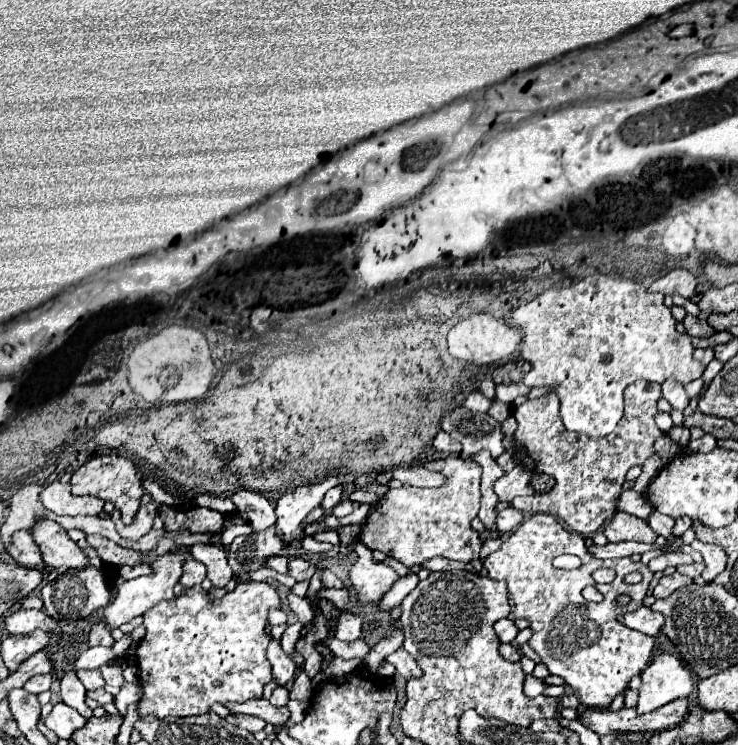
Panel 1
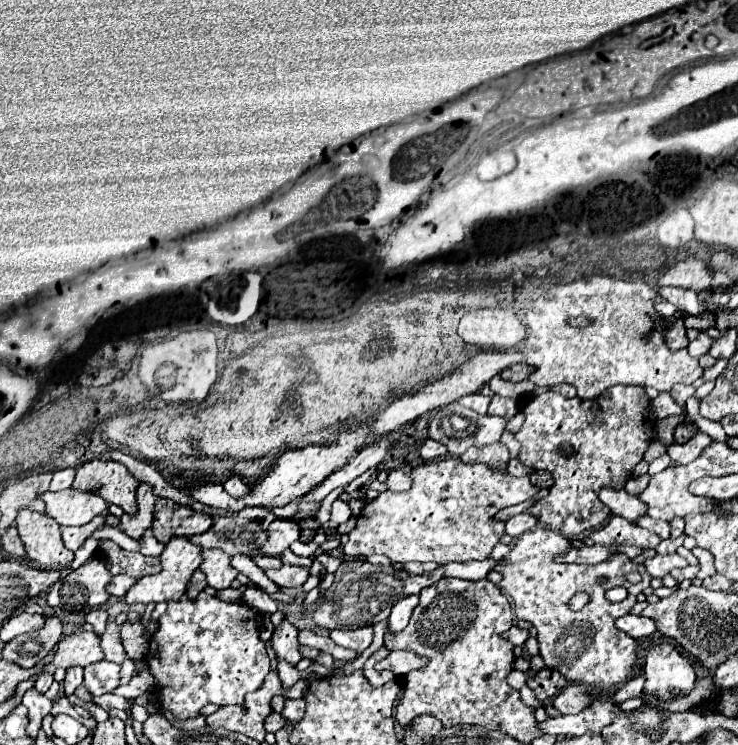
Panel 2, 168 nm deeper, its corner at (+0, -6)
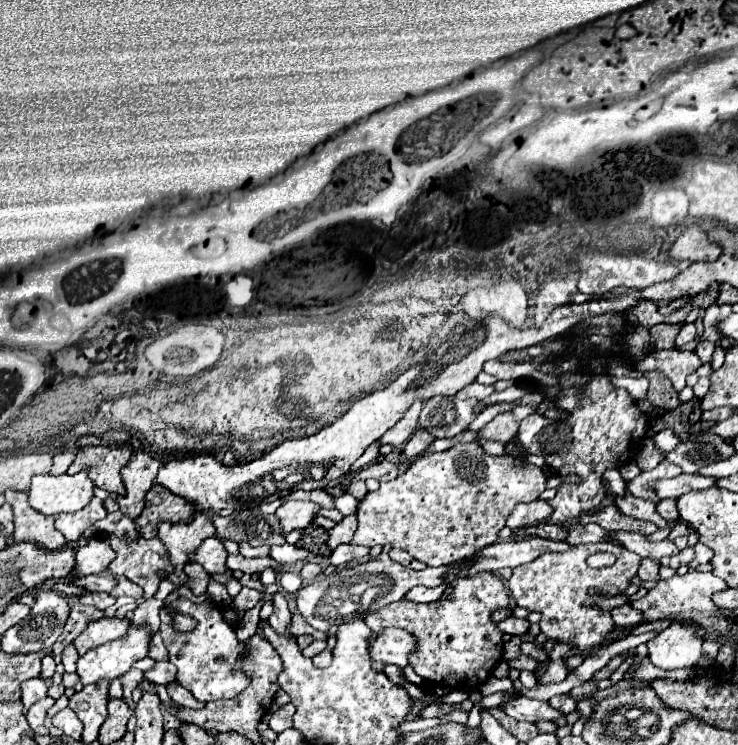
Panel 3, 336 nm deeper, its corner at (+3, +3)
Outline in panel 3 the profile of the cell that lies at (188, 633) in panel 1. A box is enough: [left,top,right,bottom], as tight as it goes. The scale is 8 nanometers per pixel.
[160,596,250,702]

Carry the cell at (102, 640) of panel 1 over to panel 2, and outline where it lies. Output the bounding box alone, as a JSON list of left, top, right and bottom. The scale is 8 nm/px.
[85,609,109,635]

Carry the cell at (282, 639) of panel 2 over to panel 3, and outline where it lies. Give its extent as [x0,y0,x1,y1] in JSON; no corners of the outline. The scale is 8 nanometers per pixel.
[268,594,292,636]

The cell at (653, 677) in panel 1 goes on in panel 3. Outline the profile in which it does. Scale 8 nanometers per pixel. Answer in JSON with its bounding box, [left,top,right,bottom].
[646,622,702,670]

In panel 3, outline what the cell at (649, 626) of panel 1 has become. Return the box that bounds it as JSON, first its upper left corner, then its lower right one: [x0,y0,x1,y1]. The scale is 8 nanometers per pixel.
[610,604,642,628]

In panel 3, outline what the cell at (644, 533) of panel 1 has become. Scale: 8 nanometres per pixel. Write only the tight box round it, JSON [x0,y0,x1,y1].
[580,504,656,534]

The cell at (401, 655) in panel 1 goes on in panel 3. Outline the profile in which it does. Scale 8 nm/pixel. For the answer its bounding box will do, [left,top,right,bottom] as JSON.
[370,628,416,668]

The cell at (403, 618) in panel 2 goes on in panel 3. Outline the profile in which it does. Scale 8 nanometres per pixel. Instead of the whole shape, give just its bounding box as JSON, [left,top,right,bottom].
[404,584,446,602]

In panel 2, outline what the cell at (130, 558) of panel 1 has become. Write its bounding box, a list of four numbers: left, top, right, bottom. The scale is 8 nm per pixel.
[99,541,161,579]

